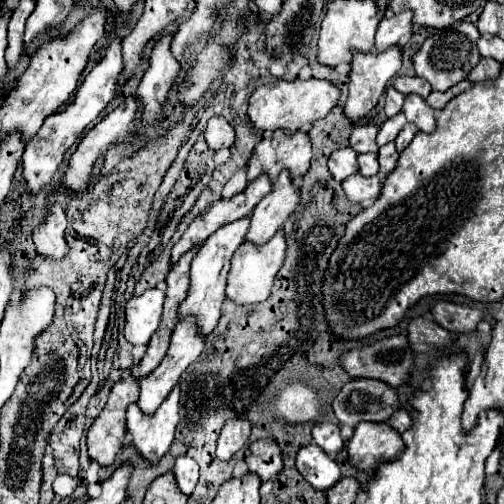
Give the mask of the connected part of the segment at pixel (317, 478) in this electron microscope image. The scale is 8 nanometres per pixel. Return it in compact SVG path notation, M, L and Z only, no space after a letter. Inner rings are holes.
M315 444L305 446L297 454L297 470L319 492L327 492L341 480L341 470L333 458L329 458Z

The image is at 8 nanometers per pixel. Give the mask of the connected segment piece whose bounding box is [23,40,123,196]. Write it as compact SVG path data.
M113 40L107 48L105 58L87 74L87 78L81 82L81 86L75 92L75 100L65 106L65 110L55 112L45 118L43 126L35 134L35 138L27 144L25 156L23 156L23 178L27 184L27 190L31 196L37 196L43 186L47 186L55 172L59 170L65 152L71 148L71 144L77 140L77 136L99 116L99 112L113 100L115 88L117 88L117 78L123 70L123 60L121 60L121 40Z

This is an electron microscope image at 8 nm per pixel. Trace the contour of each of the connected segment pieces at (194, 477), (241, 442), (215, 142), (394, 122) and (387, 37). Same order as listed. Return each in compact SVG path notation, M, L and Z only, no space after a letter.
M179 456L173 466L173 474L177 478L177 484L183 494L191 494L197 480L199 480L199 464L189 456Z
M233 418L227 420L219 440L217 440L217 458L229 460L235 452L239 452L251 436L251 422L247 418Z
M213 116L213 118L209 118L209 122L205 126L205 140L211 150L231 148L235 142L235 130L231 128L231 124L225 118Z
M399 112L397 116L393 116L393 118L389 118L381 128L379 128L379 134L377 134L377 146L385 146L387 142L391 142L391 140L395 140L397 138L397 134L401 132L401 128L405 126L405 116L403 116L403 112Z
M409 10L401 12L401 14L393 14L391 18L383 18L379 22L377 34L375 34L375 48L377 52L383 52L395 44L399 44L399 40L407 34L411 34L413 28L413 14Z

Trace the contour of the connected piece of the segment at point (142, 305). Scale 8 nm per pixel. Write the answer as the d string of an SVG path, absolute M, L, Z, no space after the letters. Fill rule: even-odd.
M157 288L133 296L125 306L125 338L131 344L147 344L159 328L165 294Z

